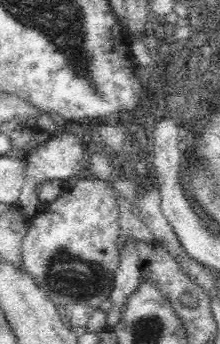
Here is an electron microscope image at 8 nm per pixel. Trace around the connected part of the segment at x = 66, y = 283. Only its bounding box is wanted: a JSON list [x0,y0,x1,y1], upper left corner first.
[21,174,122,310]

